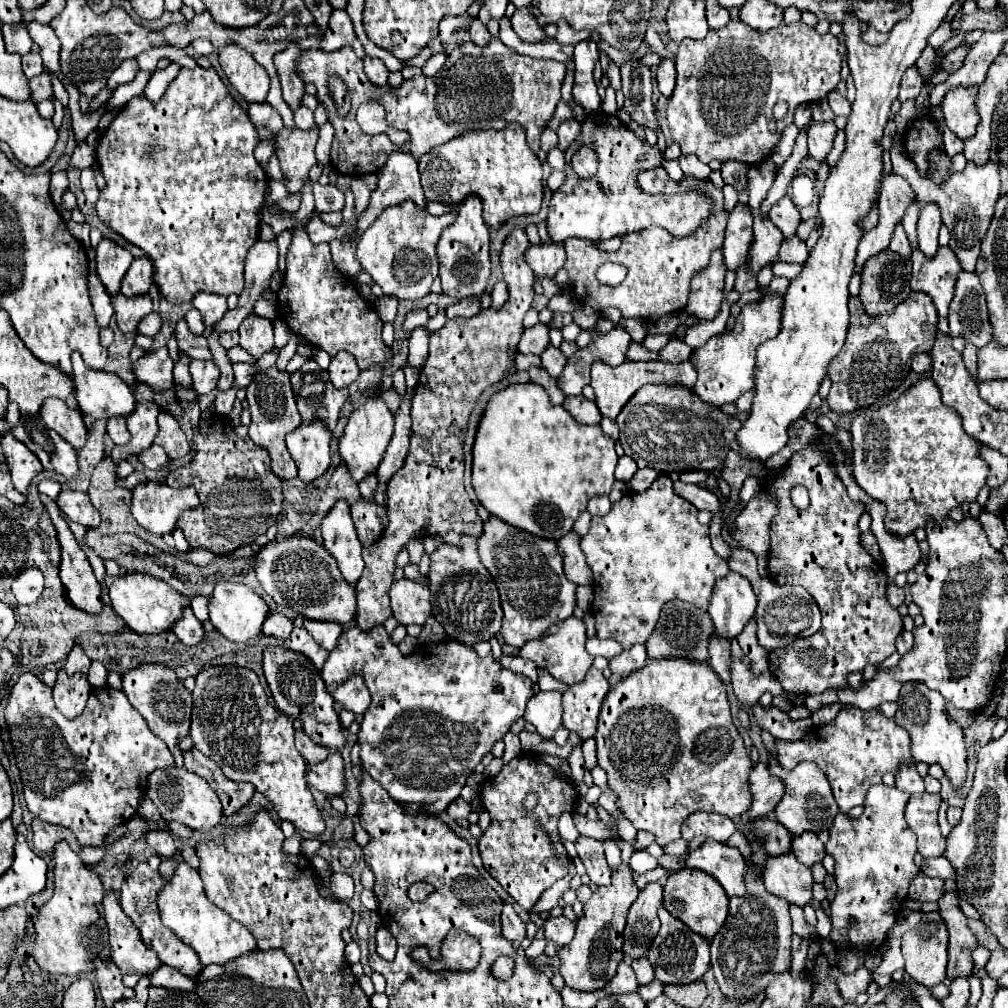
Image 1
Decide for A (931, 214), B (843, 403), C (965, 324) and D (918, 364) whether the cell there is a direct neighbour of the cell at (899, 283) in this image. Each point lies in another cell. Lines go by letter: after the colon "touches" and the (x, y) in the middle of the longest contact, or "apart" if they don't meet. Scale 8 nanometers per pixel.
A: apart
B: touches (885, 314)
C: apart
D: apart

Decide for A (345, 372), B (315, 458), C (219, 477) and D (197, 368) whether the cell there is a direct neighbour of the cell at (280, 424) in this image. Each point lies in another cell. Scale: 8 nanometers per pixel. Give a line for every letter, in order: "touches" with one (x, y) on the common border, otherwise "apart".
A: apart
B: touches (289, 450)
C: touches (268, 458)
D: apart

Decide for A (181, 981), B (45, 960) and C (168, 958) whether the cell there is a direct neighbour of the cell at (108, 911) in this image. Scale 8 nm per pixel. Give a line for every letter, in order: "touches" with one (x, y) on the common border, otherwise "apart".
A: touches (155, 970)
B: touches (106, 926)
C: touches (138, 931)

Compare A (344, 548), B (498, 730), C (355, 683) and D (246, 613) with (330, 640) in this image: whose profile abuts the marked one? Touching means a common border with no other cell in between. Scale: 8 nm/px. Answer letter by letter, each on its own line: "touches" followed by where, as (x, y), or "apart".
A: apart
B: touches (337, 642)
C: apart
D: apart

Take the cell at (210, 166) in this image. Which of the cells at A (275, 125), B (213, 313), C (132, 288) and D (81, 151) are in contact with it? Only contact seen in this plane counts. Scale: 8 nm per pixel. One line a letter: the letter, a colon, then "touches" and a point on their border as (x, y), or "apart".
A: touches (249, 118)
B: touches (209, 293)
C: touches (152, 268)
D: touches (95, 157)

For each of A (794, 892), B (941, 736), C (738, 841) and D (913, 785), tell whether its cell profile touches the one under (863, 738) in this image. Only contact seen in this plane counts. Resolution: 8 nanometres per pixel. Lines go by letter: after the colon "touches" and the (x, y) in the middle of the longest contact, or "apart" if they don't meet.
A: apart
B: touches (909, 737)
C: apart
D: touches (900, 763)

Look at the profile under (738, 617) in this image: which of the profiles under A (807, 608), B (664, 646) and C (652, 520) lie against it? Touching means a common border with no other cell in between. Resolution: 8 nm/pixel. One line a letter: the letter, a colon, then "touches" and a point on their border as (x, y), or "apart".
A: touches (751, 587)
B: touches (710, 621)
C: touches (713, 588)

